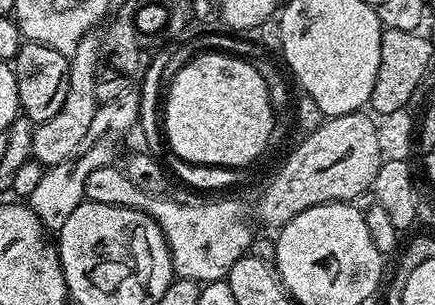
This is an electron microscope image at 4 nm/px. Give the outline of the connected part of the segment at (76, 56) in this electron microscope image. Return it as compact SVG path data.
M93 34L87 35L70 57L70 85L66 89L66 101L62 101L62 109L58 109L50 121L37 123L32 129L32 158L46 169L69 162L87 141L86 133L98 106L96 81L99 68L99 40Z

